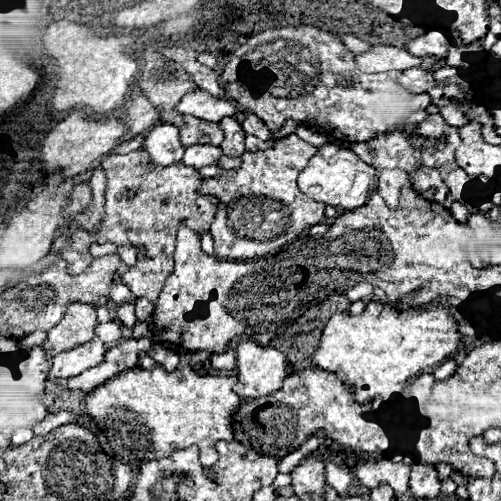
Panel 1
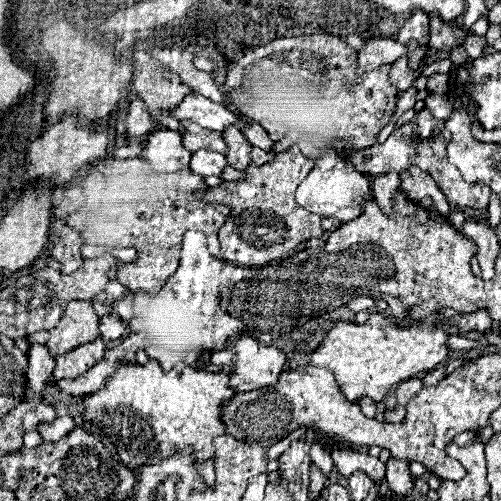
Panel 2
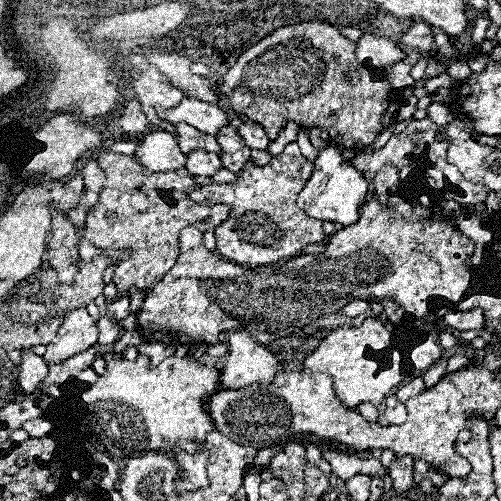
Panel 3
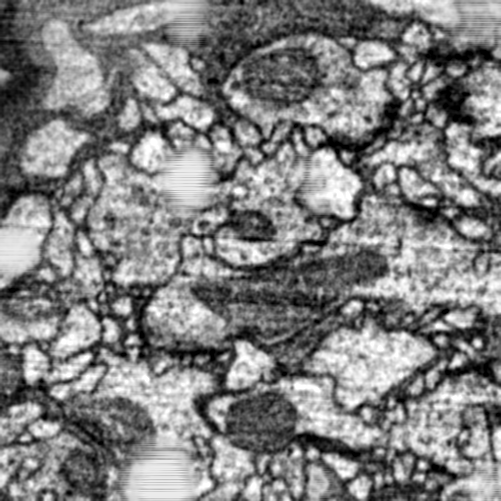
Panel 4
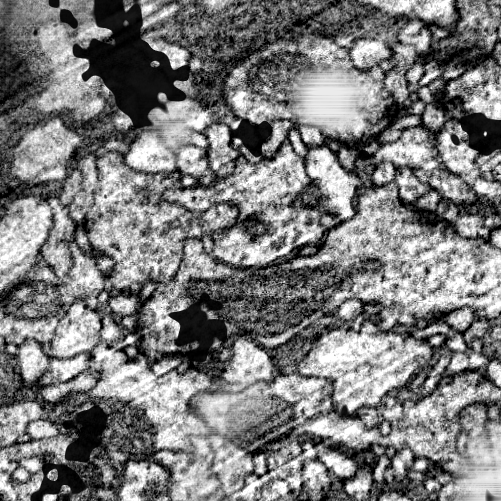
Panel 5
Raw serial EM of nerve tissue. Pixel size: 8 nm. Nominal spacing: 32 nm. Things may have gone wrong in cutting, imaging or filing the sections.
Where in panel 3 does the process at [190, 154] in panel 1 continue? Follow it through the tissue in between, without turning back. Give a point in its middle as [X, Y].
[200, 163]

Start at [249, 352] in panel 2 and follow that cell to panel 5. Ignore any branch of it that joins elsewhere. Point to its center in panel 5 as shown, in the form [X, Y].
[250, 364]

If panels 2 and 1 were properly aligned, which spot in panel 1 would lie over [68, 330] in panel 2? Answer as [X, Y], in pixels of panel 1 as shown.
[68, 331]

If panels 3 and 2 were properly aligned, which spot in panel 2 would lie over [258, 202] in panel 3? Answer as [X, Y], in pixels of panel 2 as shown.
[259, 200]

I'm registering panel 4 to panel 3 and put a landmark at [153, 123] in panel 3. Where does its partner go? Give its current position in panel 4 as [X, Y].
[151, 121]

